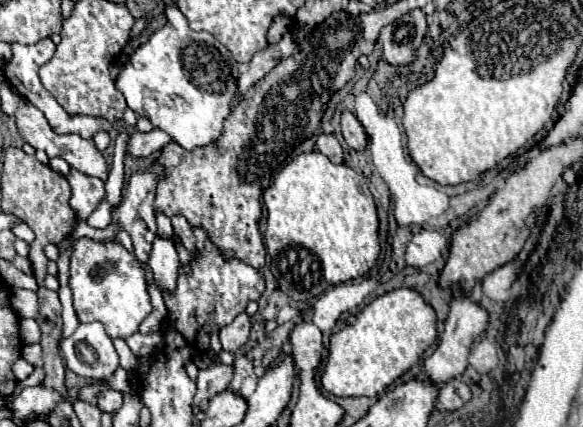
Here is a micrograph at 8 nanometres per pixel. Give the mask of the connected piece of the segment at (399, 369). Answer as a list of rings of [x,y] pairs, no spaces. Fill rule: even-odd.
[[[410,287],[390,291],[376,297],[356,315],[354,323],[330,337],[330,355],[322,373],[322,385],[336,397],[376,397],[416,365],[436,337],[436,313],[424,297]]]

